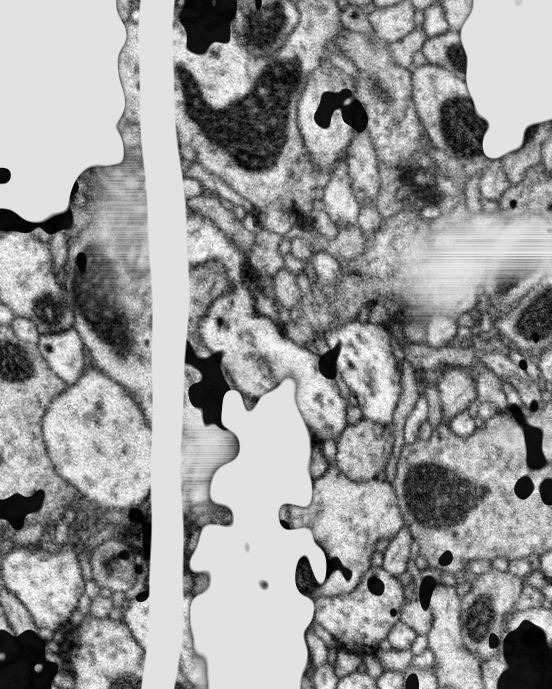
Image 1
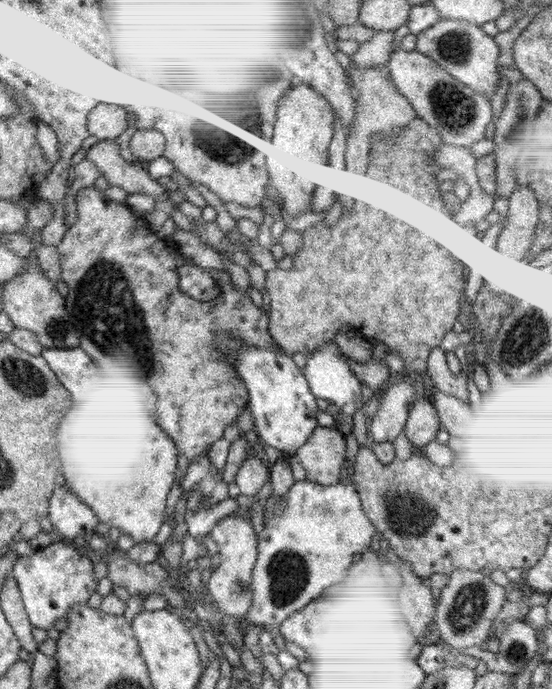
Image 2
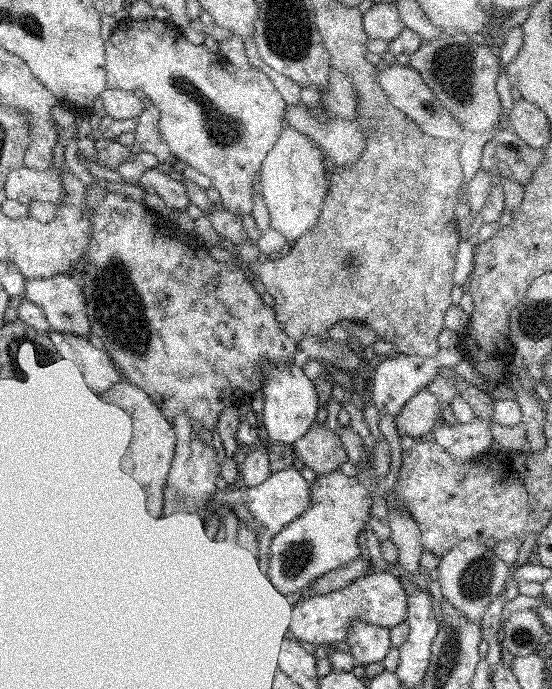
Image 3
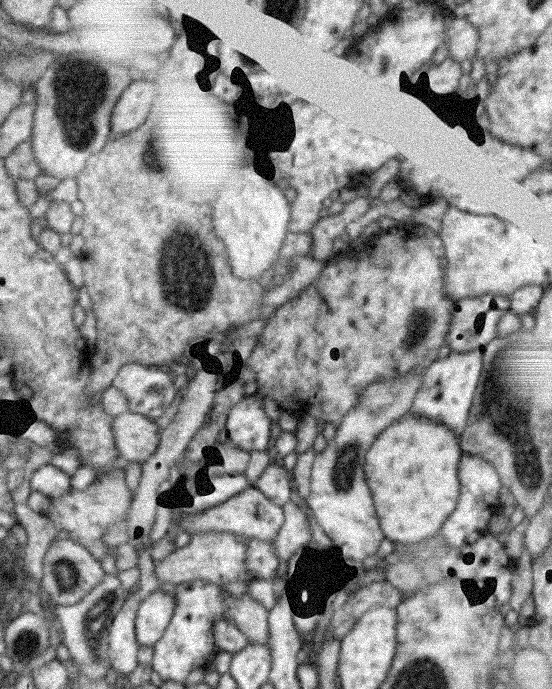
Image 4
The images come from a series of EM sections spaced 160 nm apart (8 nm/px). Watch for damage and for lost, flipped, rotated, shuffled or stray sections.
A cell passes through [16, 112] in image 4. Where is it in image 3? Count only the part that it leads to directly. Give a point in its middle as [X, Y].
[528, 121]

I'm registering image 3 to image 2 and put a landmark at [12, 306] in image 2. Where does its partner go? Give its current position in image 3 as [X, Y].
[23, 285]

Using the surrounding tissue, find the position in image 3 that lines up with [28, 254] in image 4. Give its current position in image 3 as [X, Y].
[506, 233]

